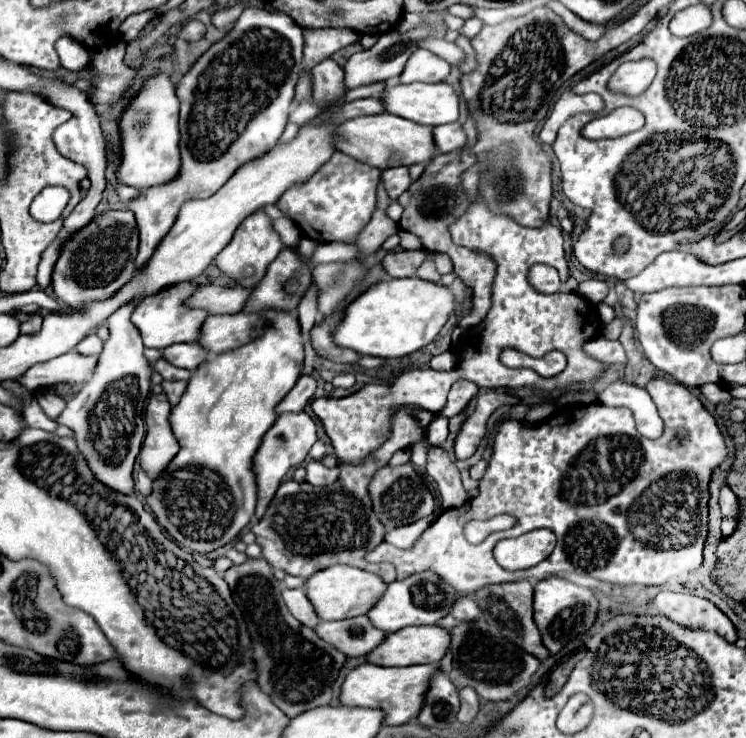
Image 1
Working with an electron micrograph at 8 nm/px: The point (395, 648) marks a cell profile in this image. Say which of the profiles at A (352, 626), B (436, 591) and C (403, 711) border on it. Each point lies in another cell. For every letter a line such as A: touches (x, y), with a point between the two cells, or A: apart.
A: touches (375, 647)
B: touches (411, 625)
C: touches (398, 665)

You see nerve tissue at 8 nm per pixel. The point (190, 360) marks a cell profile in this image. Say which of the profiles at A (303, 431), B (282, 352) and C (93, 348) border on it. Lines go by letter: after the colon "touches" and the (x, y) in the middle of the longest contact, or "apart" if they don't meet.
A: apart
B: touches (201, 362)
C: apart

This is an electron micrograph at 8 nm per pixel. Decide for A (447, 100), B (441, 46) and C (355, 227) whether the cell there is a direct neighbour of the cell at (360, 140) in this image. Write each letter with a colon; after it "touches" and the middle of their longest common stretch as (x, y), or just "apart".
A: touches (408, 119)
B: apart
C: touches (359, 160)

